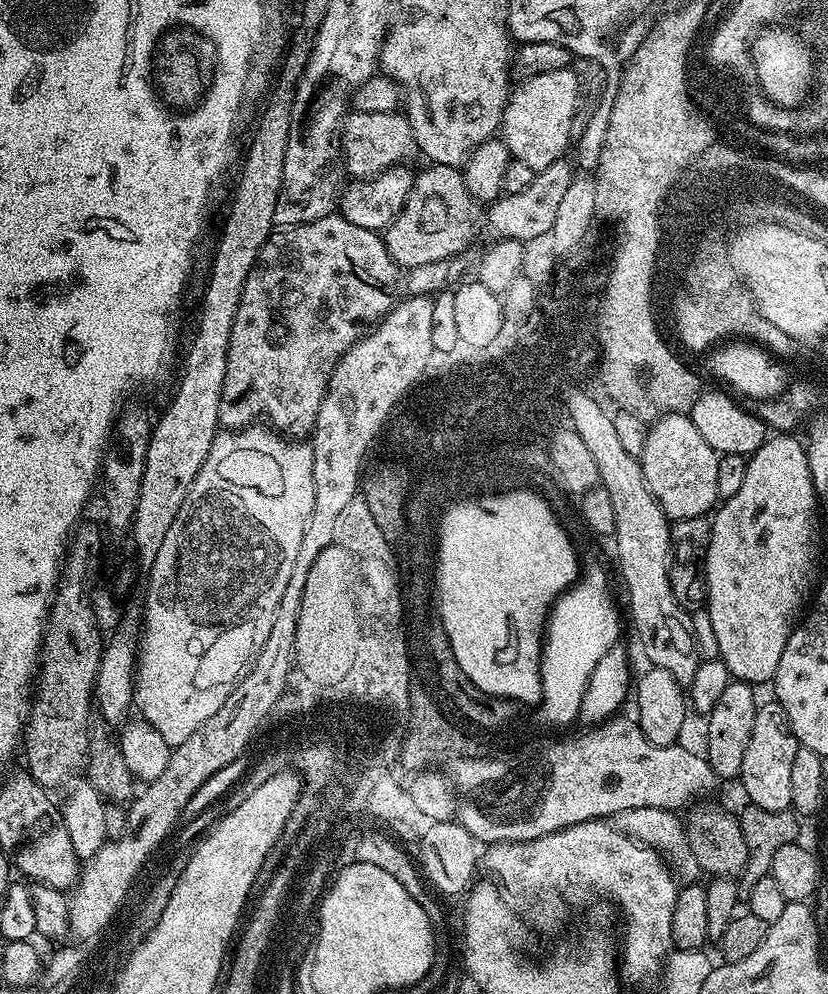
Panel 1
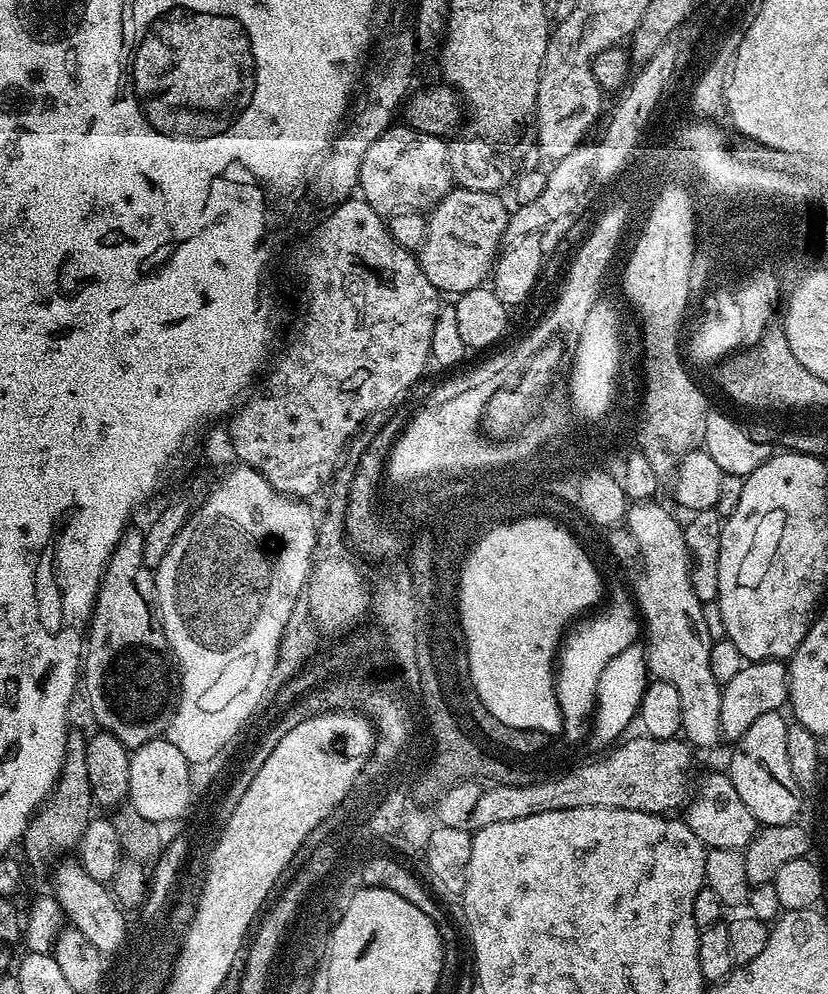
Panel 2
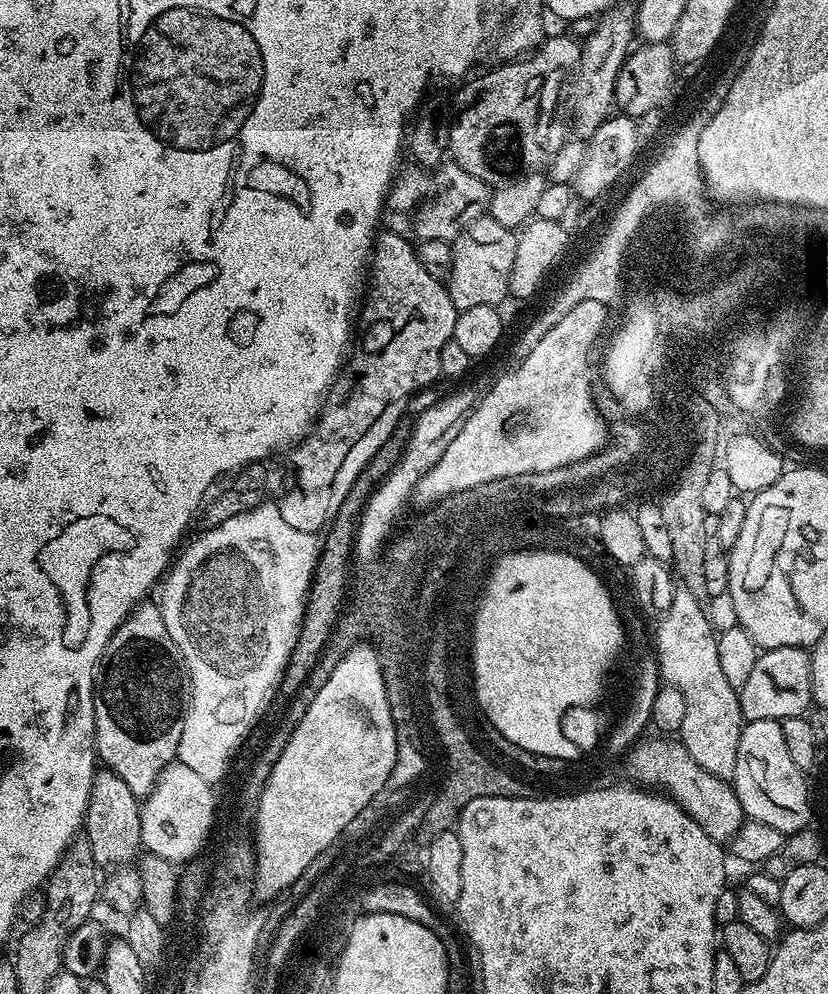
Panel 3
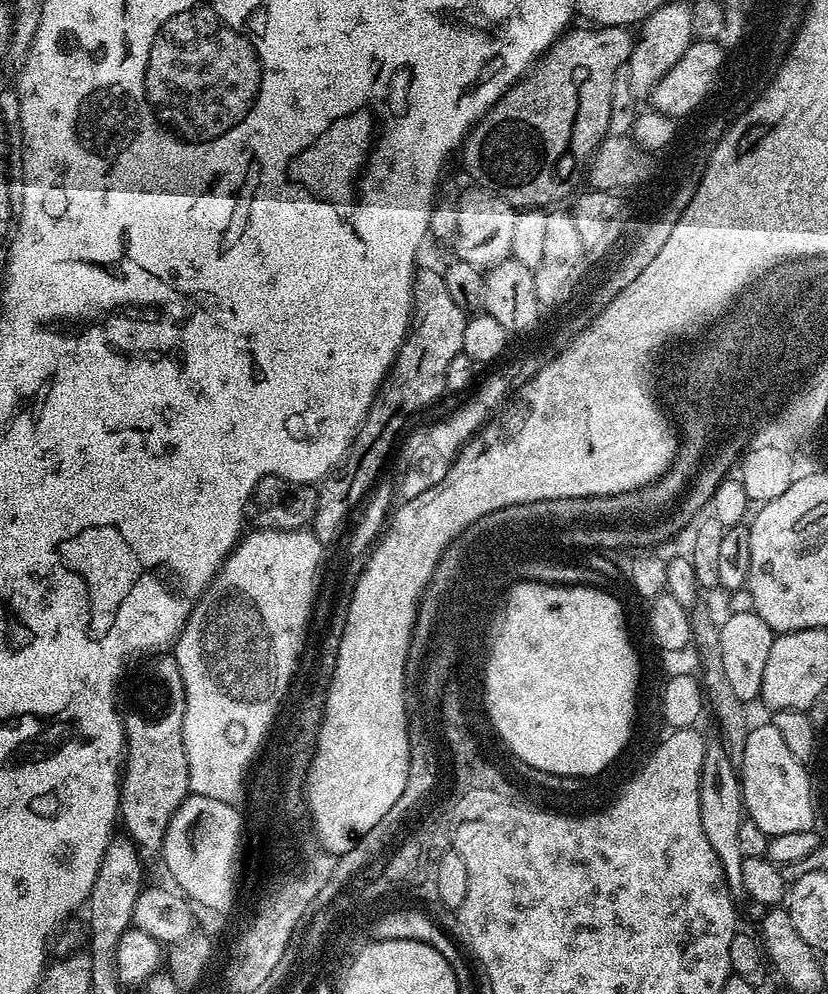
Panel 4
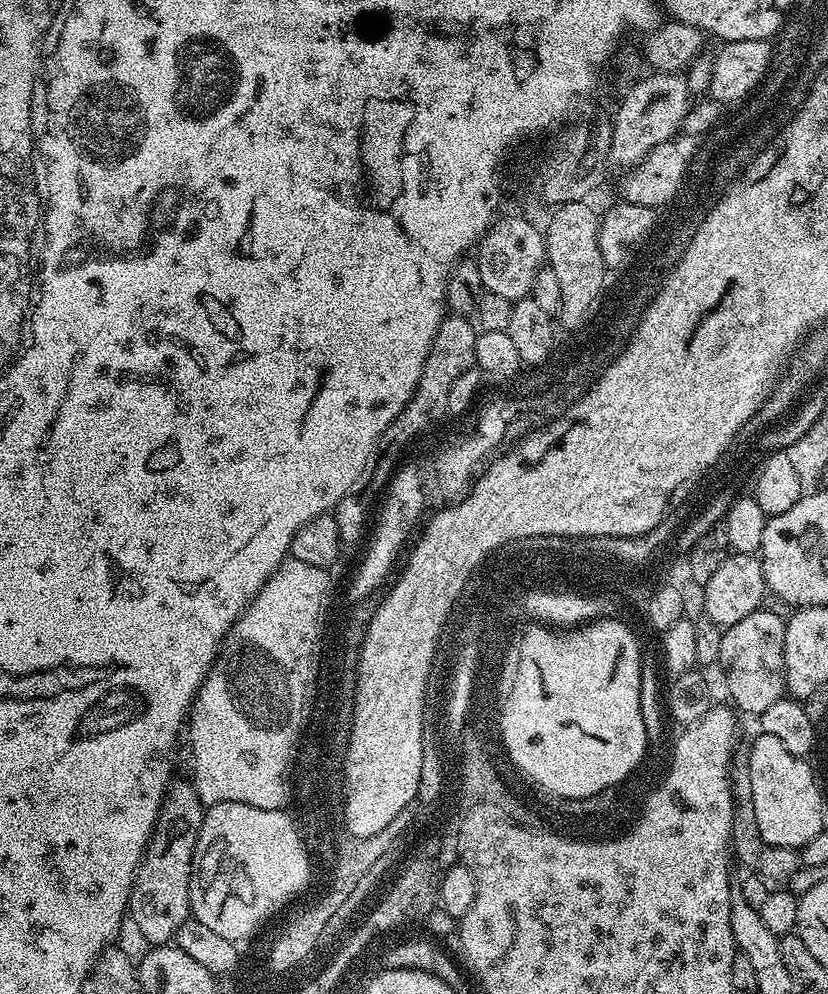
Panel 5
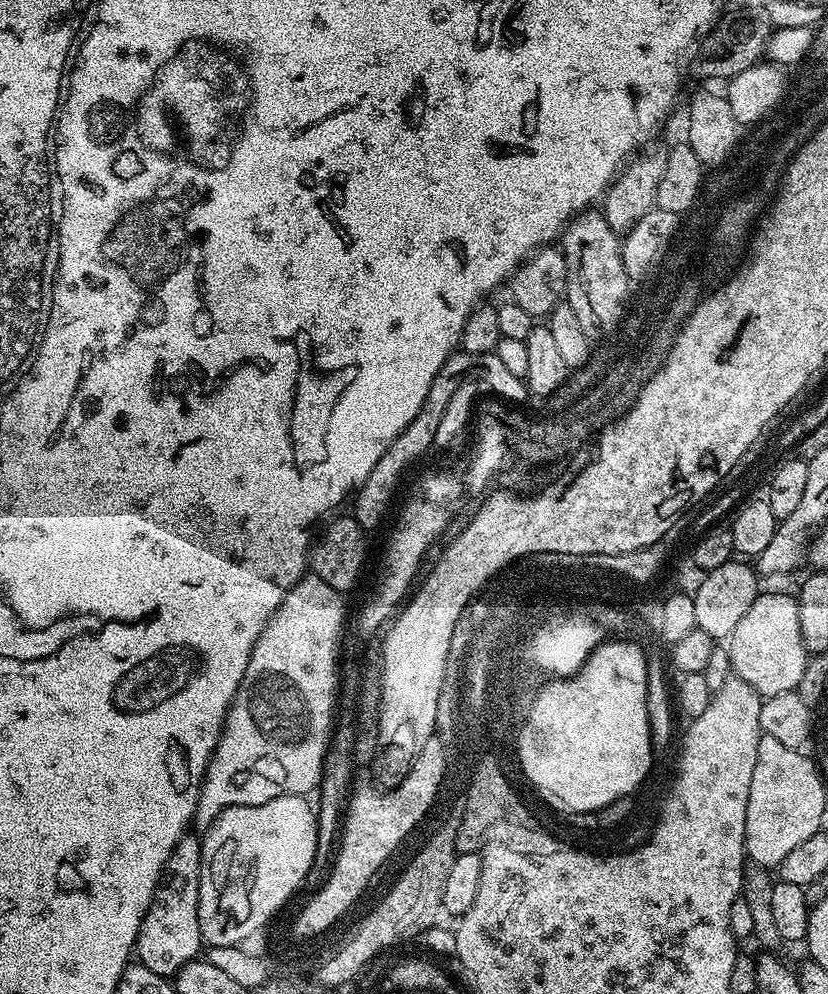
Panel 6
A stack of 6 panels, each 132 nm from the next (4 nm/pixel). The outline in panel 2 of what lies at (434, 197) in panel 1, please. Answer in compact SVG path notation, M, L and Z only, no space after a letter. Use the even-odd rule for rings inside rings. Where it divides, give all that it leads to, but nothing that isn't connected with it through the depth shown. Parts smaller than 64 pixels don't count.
M459 186L443 196L427 213L426 234L418 249L422 274L441 294L459 294L481 287L489 279L501 251L509 206L494 192L466 190Z

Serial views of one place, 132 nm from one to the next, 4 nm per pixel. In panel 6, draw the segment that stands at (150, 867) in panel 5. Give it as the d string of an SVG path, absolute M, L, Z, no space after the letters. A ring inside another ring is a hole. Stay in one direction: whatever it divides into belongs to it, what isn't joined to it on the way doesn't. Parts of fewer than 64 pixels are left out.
M192 834L185 835L184 839L176 843L176 851L170 854L168 863L156 885L156 893L148 907L144 920L140 923L140 929L136 935L135 955L139 963L148 967L160 976L167 978L175 977L182 966L186 966L191 960L197 959L202 952L202 937L198 926L198 886L200 885L200 844L192 837Z

